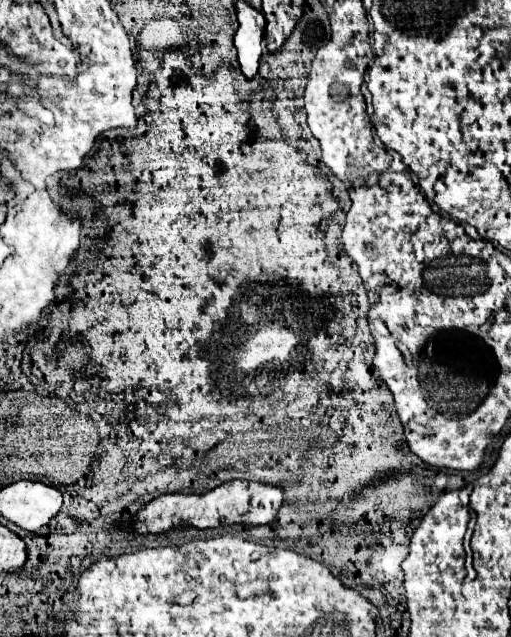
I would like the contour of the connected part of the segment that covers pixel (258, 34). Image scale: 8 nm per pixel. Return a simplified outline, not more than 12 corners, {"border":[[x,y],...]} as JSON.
{"border":[[245,1],[235,3],[235,47],[247,79],[263,55],[265,17]]}

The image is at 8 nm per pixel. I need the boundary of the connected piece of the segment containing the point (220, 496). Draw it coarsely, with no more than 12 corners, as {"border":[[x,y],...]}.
{"border":[[227,481],[205,493],[165,493],[133,517],[139,533],[267,525],[285,489]]}

